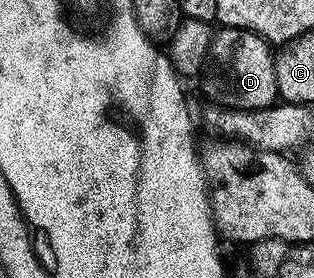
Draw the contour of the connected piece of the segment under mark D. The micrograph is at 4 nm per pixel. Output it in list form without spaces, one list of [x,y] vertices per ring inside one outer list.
[[[219,27],[212,36],[210,58],[206,70],[200,77],[202,92],[211,105],[219,109],[235,108],[255,112],[261,108],[272,108],[278,100],[276,90],[276,52],[270,41],[257,36],[247,28]]]

